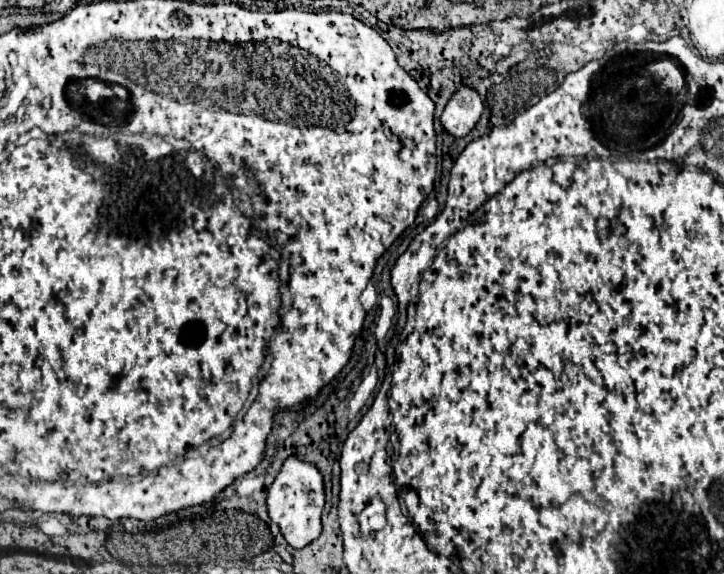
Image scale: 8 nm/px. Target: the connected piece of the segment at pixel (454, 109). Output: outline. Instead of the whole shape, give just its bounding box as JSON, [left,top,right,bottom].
[440,88,484,138]

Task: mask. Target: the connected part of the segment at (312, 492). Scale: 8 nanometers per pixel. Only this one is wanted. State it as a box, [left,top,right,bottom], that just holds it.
[268,456,324,548]

